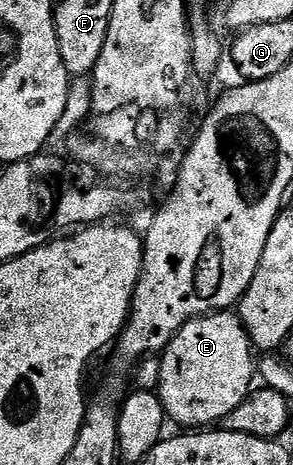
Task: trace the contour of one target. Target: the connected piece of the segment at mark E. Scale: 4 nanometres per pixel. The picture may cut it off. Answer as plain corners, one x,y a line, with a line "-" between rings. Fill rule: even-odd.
232,310
214,311
211,315
201,315
189,323
184,323
179,333
160,352
161,385
159,394
165,414
178,423
181,429
209,429
220,424
254,390
255,384
255,348
241,318

